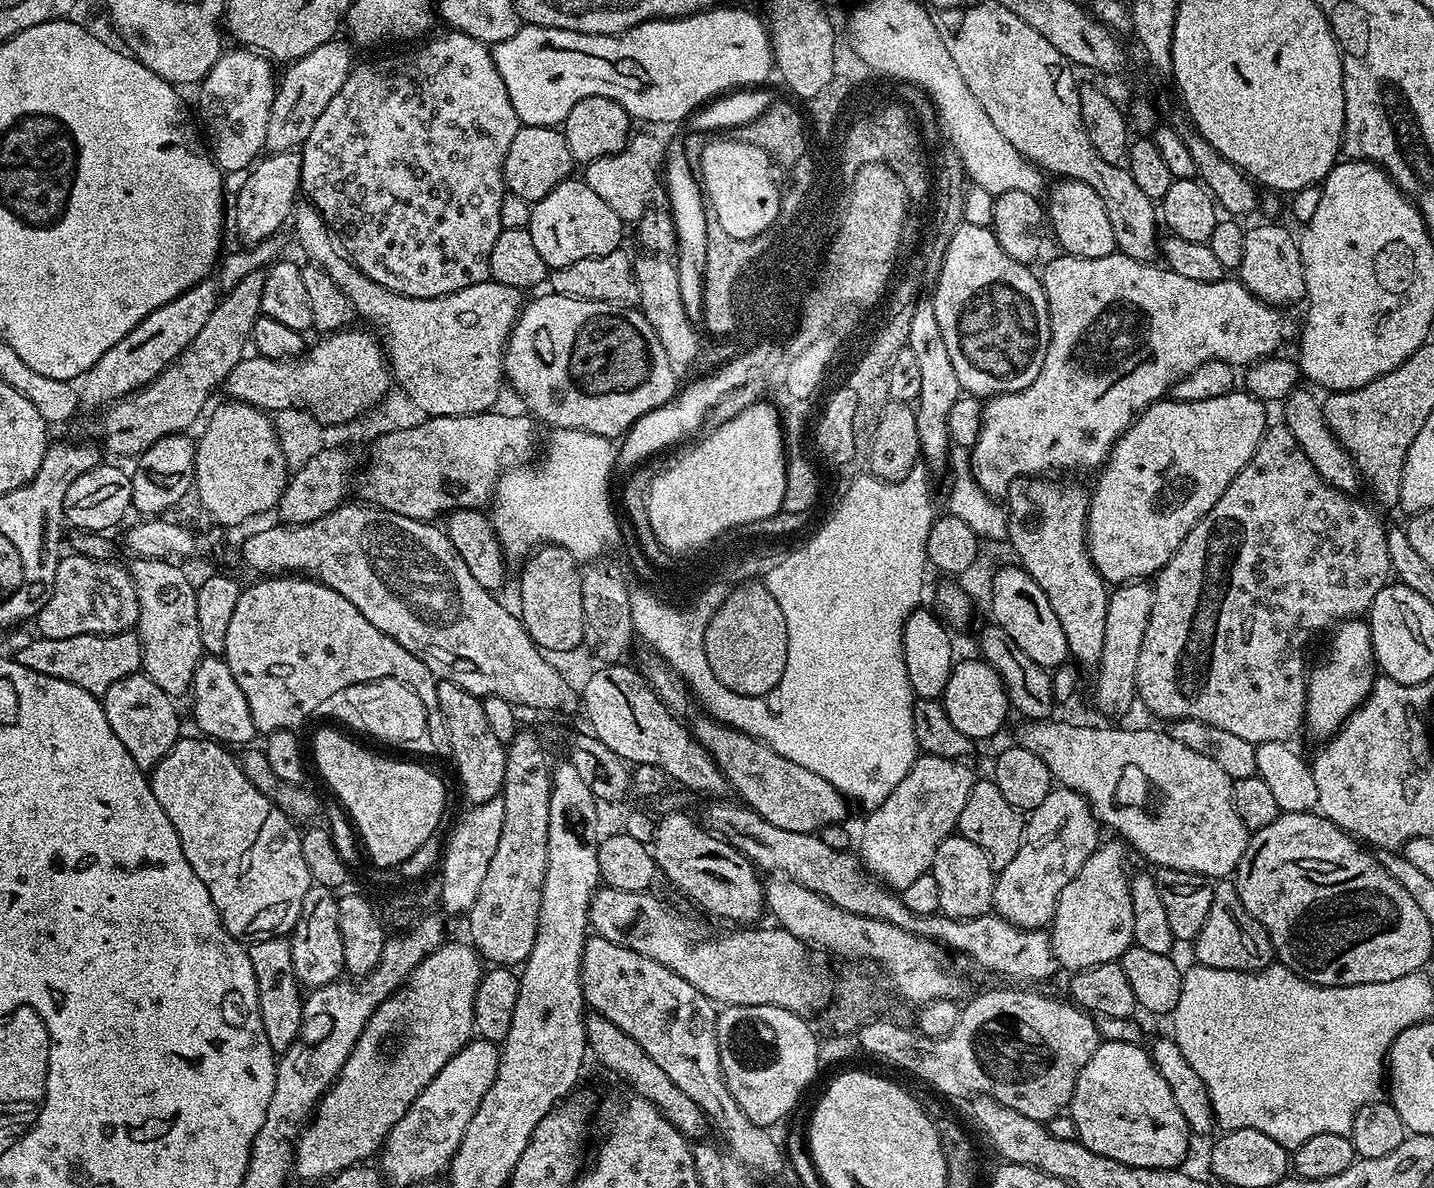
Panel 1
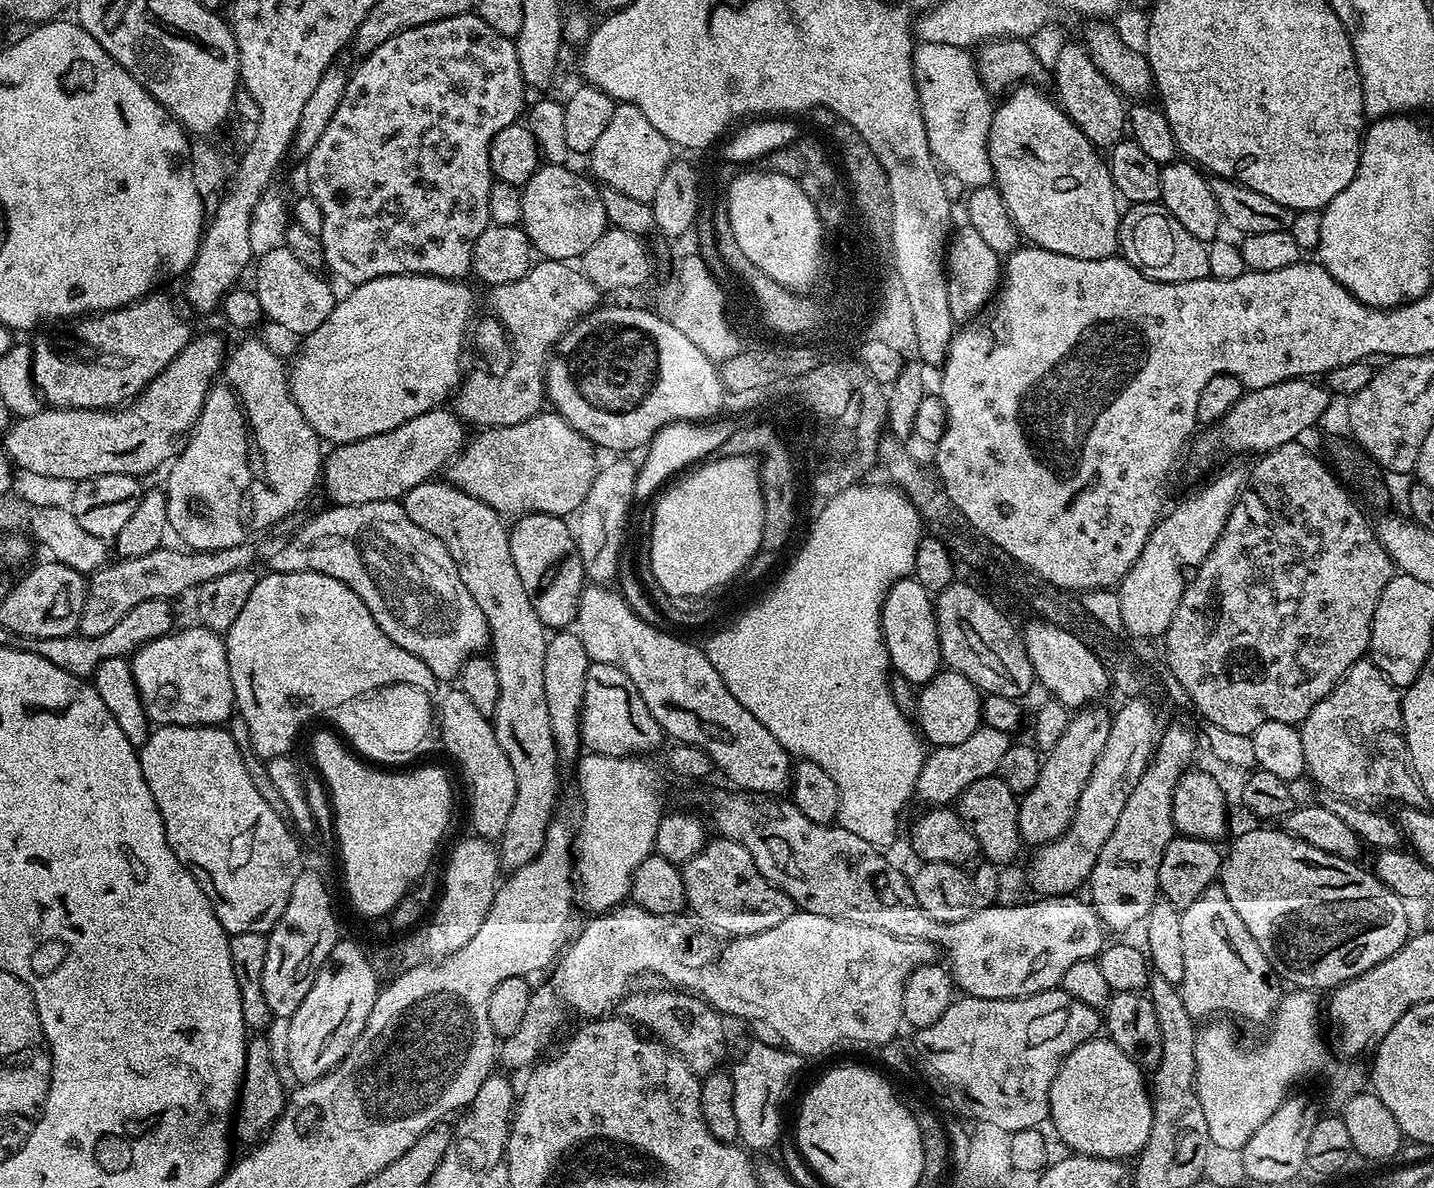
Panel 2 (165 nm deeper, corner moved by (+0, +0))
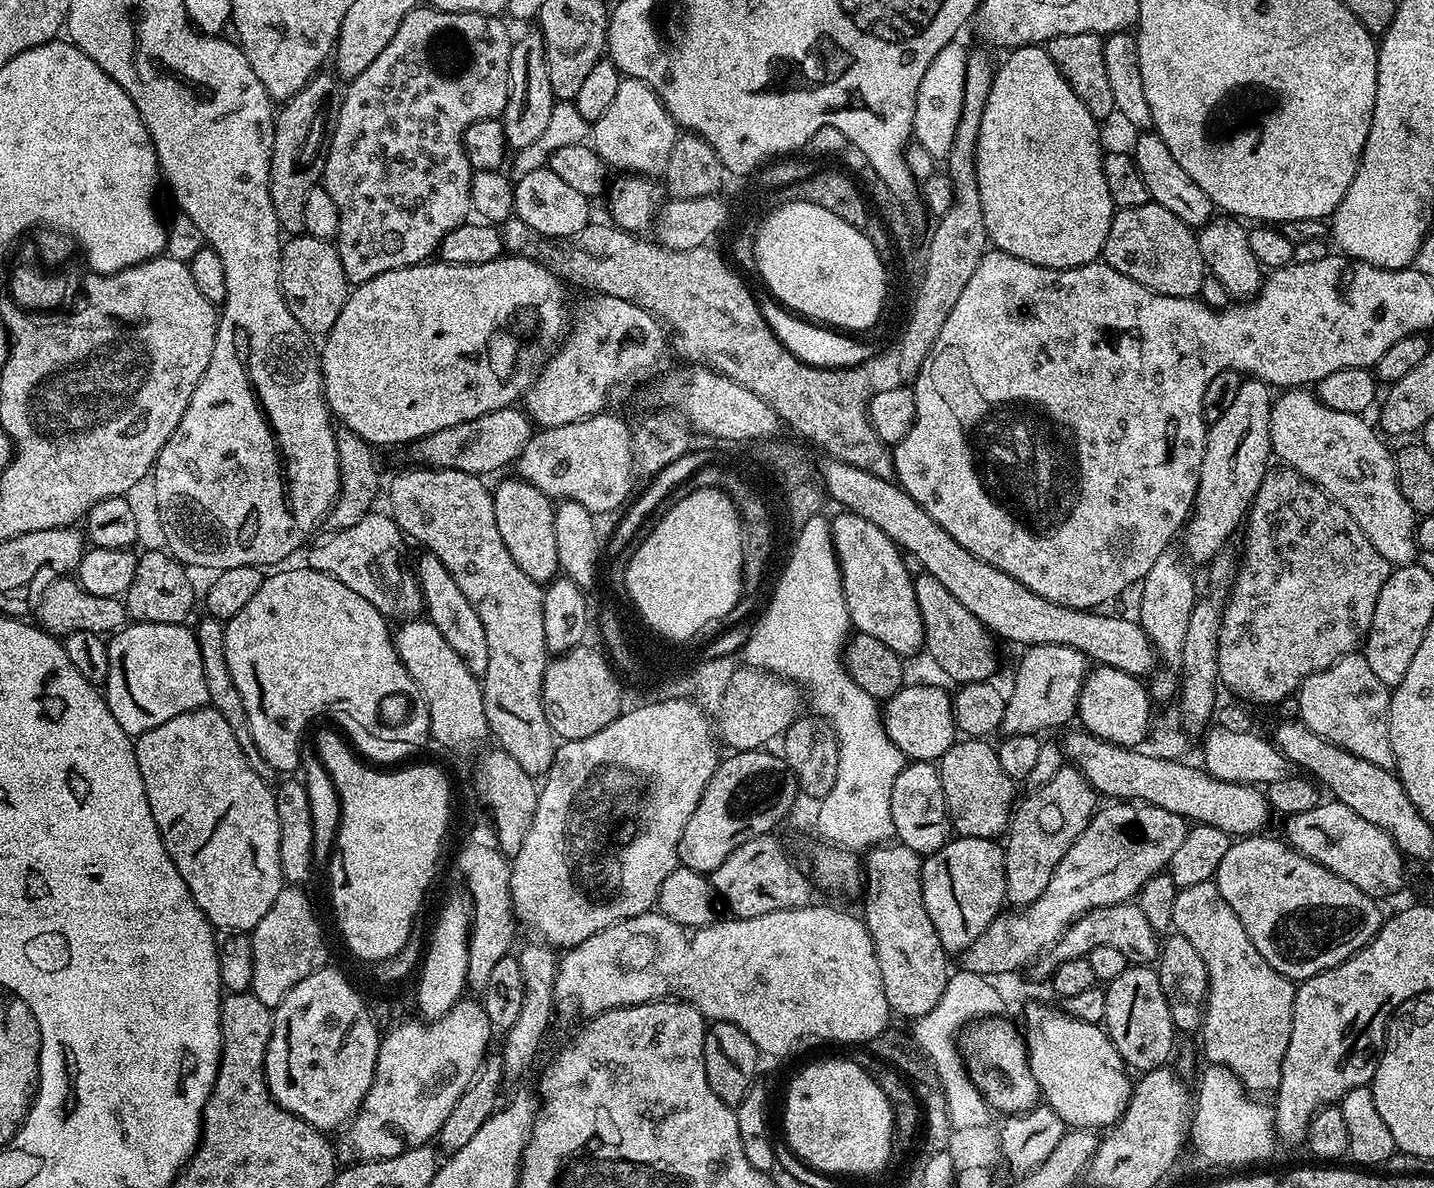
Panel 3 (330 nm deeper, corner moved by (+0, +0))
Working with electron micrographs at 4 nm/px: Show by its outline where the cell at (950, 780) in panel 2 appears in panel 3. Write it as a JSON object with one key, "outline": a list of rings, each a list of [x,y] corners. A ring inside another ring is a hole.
{"outline":[[[1033,644],[1023,649],[1024,657],[1016,668],[1012,693],[1006,696],[999,731],[1005,737],[1037,735],[1043,728],[1060,728],[1077,719],[1078,698],[1090,671],[1090,661],[1084,653],[1069,644]]]}

